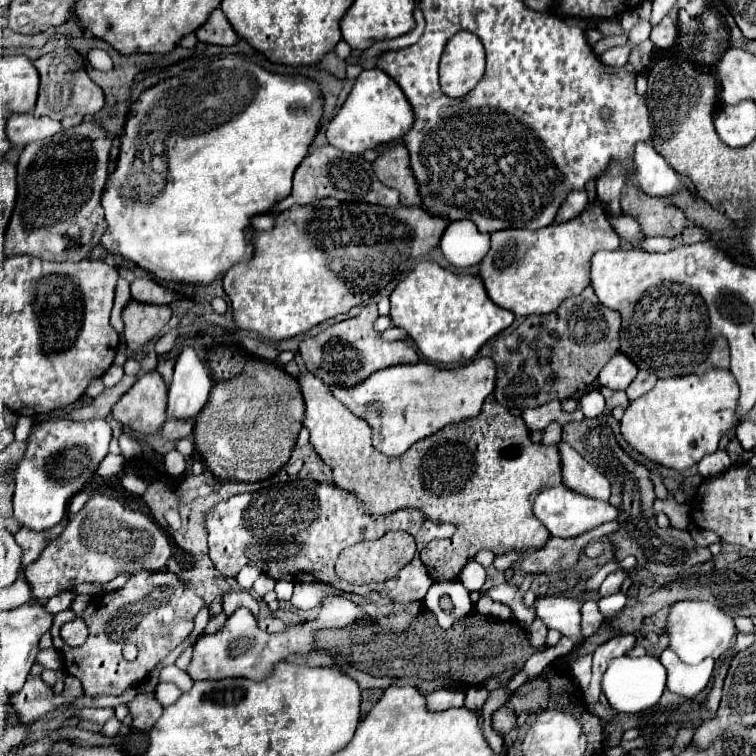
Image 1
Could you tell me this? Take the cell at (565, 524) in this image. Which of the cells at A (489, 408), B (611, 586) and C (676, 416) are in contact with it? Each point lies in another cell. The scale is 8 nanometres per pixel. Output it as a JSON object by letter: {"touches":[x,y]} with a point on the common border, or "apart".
{"A":{"touches":[534,513]},"B":"apart","C":"apart"}

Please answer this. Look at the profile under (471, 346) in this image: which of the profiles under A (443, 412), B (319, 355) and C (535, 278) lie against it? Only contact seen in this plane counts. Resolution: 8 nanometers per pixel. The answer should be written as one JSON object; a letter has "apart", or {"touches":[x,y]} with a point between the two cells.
{"A":{"touches":[464,363]},"B":{"touches":[415,347]},"C":{"touches":[492,300]}}

